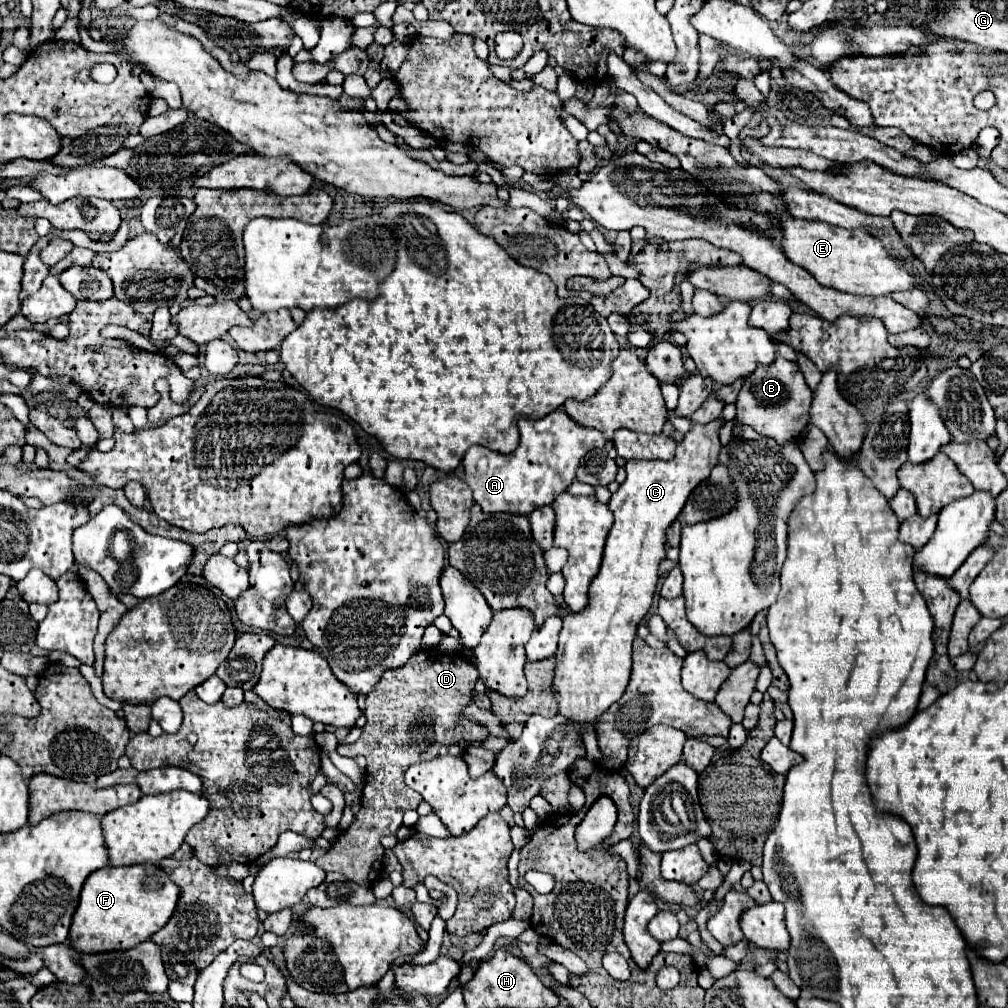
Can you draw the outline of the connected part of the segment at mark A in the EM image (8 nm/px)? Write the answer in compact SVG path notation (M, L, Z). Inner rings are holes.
M555 410L541 420L521 418L519 432L521 442L513 454L503 456L483 446L473 446L463 460L465 482L473 490L473 498L481 510L485 510L485 514L509 512L529 516L533 510L553 504L555 496L567 490L567 486L573 482L581 458L593 448L607 446L601 432L579 426L561 410Z

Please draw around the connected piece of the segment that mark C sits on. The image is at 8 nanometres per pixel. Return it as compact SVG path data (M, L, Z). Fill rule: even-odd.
M715 420L709 424L693 424L691 432L685 434L685 440L679 442L677 454L673 460L633 460L627 462L627 480L619 486L619 490L611 496L607 508L613 512L615 522L607 536L603 564L597 576L589 586L589 602L585 610L571 612L563 618L563 630L559 634L559 648L555 652L555 678L553 678L553 694L557 698L557 714L577 722L579 726L597 724L599 716L609 710L613 702L621 698L629 684L631 674L631 644L637 636L637 626L645 618L651 608L651 600L659 580L659 564L665 558L665 530L675 522L677 514L683 510L693 488L709 478L711 468L717 464L721 442L719 428L723 420Z

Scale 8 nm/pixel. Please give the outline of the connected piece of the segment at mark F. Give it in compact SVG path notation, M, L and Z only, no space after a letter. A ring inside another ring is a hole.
M155 864L101 868L85 880L79 906L71 922L69 942L81 954L129 950L149 940L169 922L177 900L179 888L169 874Z

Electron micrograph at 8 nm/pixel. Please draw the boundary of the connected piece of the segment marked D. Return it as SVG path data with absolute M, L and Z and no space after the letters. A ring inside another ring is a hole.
M419 650L405 666L383 674L381 682L365 700L367 724L361 738L353 744L337 746L341 756L361 754L367 758L361 810L349 830L341 832L333 848L315 862L317 866L325 872L339 872L369 888L381 878L385 852L379 842L381 836L397 834L403 826L403 812L409 808L415 810L423 802L421 794L411 790L403 780L407 766L435 758L439 746L459 744L459 740L477 742L489 736L485 726L463 718L477 678L477 668L465 656L443 654L439 650Z

